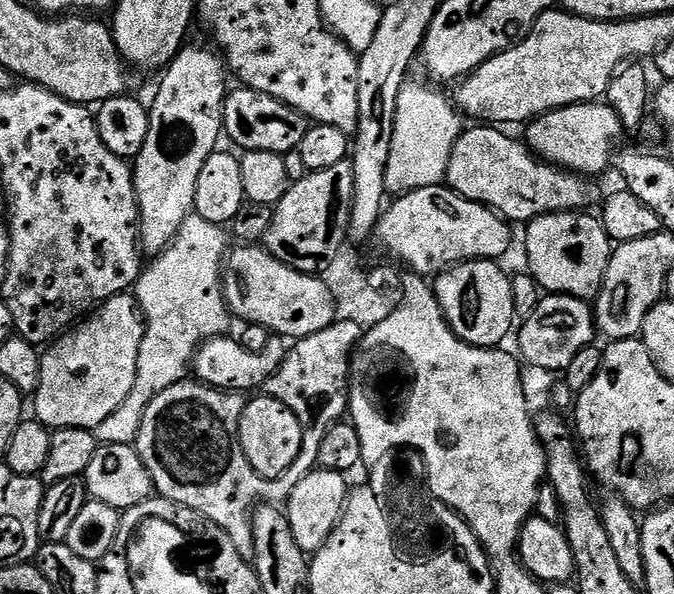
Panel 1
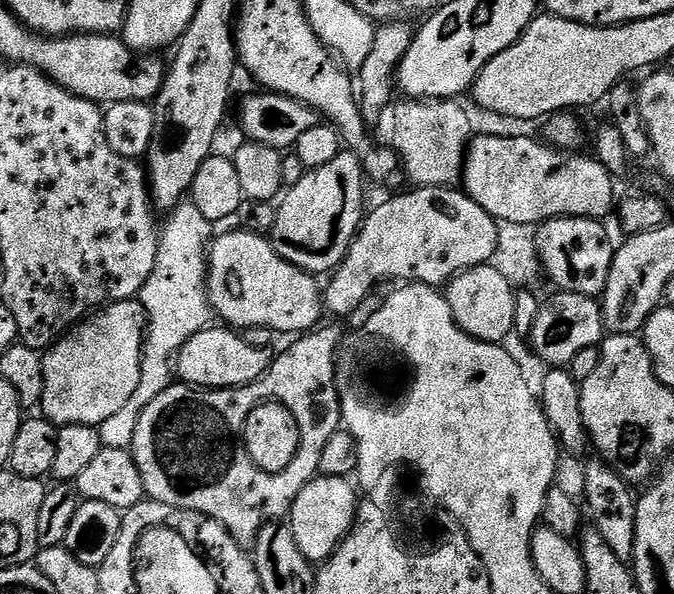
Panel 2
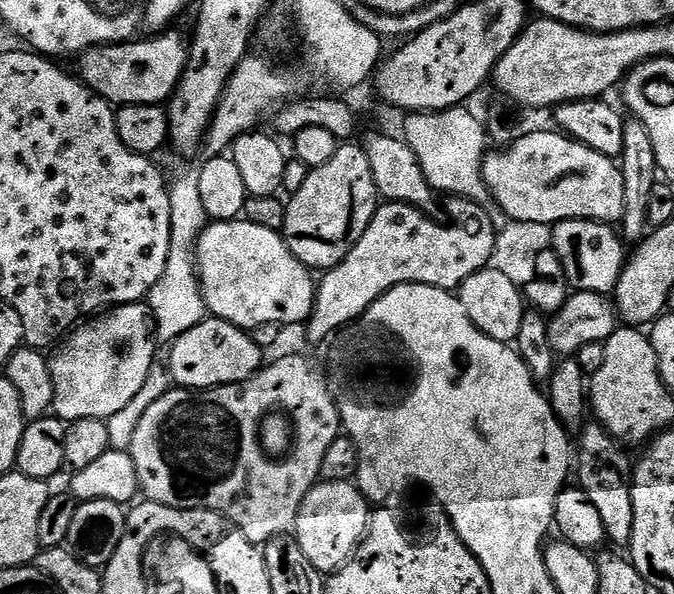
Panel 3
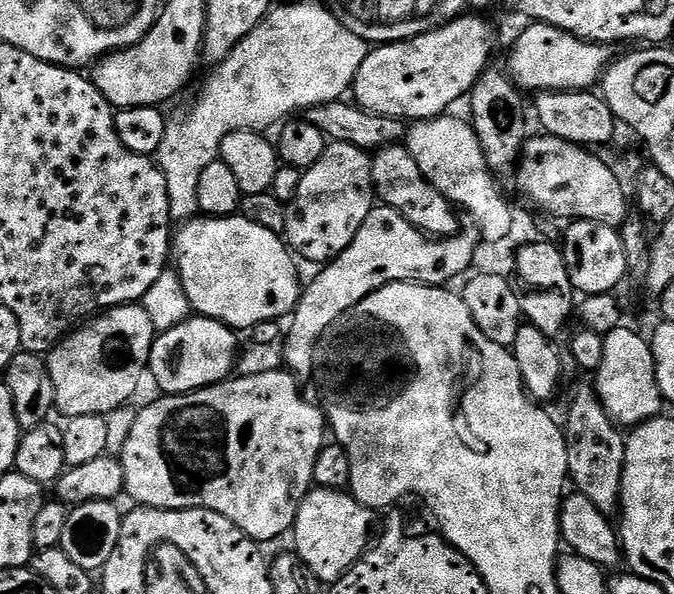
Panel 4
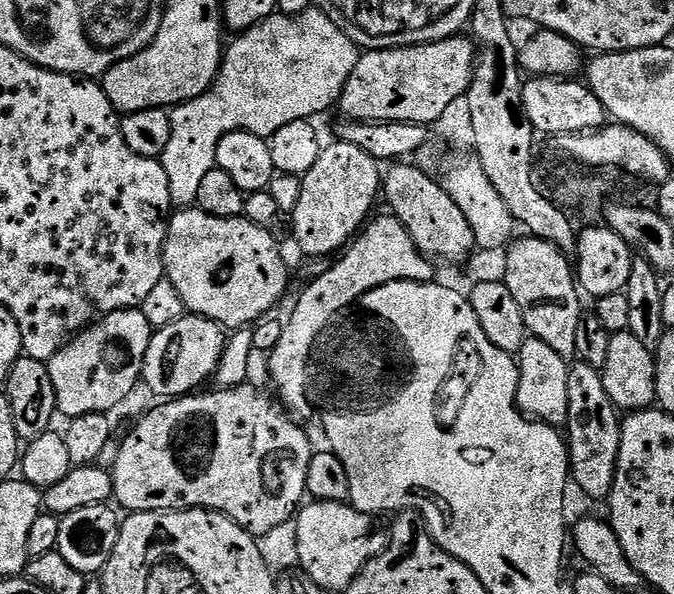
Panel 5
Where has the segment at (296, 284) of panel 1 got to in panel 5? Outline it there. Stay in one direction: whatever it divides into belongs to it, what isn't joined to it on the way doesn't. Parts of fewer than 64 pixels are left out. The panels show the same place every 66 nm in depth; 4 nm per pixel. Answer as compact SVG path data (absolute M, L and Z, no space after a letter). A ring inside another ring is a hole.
M199 210L177 211L168 221L168 237L164 240L164 271L166 278L174 286L174 290L178 290L184 307L189 313L205 316L207 320L214 320L228 330L240 330L245 326L255 325L257 321L271 313L268 311L283 298L284 291L288 288L288 268L284 265L283 254L276 249L276 239L277 237L273 233L267 232L265 228L259 228L256 224L252 224L249 220L243 218L227 220L226 218L211 216Z

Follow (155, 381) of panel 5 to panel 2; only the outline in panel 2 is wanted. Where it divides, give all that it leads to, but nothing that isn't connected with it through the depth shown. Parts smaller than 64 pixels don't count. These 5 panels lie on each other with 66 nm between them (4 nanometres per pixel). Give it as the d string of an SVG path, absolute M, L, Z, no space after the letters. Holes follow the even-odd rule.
M219 327L205 328L204 331L194 334L194 338L186 342L186 346L182 346L180 355L174 361L174 372L183 383L205 390L241 388L243 384L253 384L260 379L271 366L273 357L269 349L250 346L239 331Z

